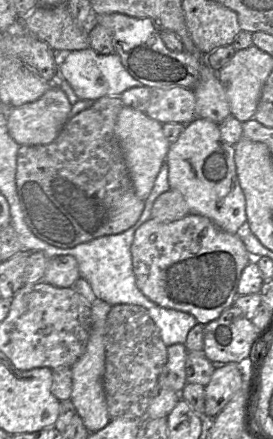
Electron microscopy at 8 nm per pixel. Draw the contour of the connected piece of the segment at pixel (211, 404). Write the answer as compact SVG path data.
M229 362L215 368L209 383L205 386L206 420L216 417L241 388L243 377L238 363Z

